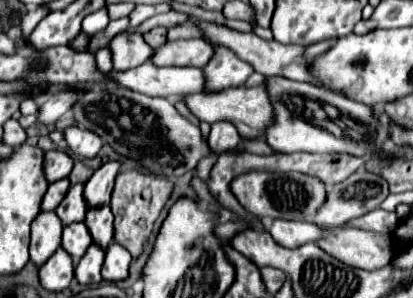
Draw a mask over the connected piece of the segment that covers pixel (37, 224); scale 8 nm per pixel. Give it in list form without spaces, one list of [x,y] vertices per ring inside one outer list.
[[[40,212],[32,222],[30,262],[42,266],[58,248],[62,236],[62,222],[54,212]]]

